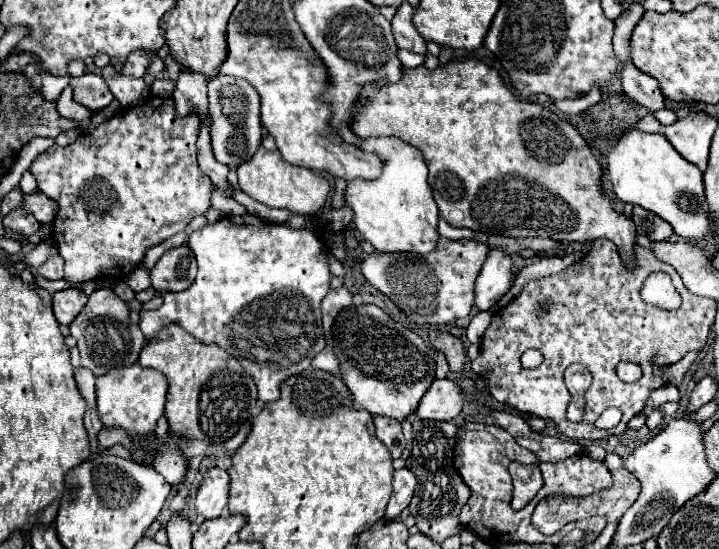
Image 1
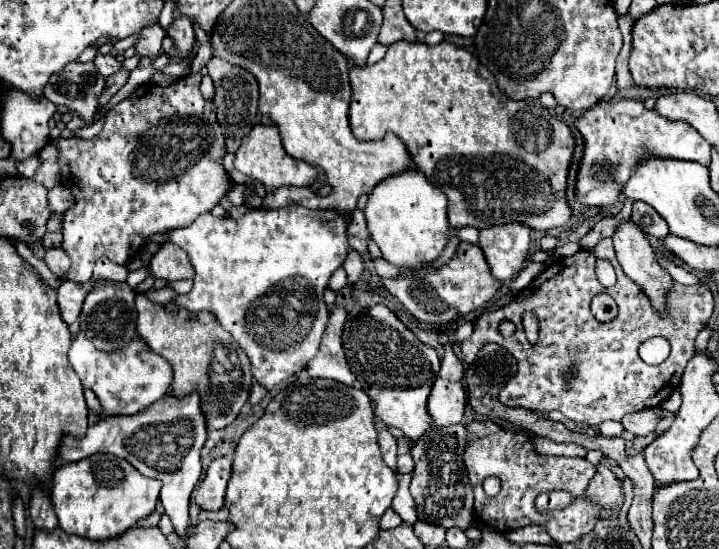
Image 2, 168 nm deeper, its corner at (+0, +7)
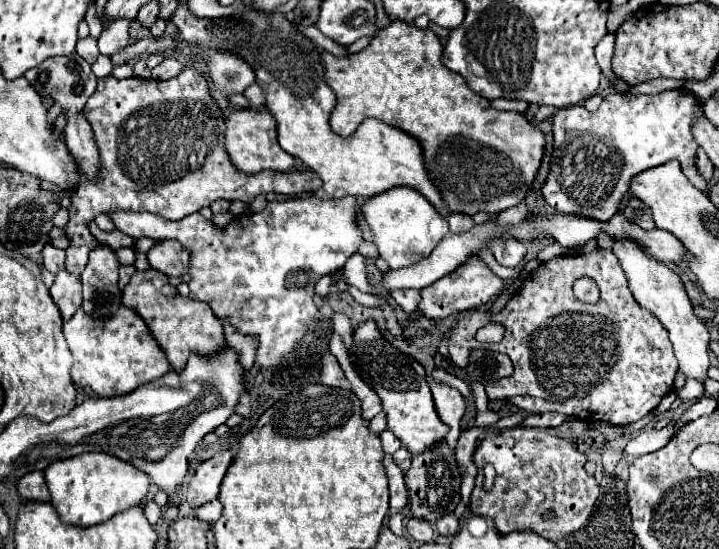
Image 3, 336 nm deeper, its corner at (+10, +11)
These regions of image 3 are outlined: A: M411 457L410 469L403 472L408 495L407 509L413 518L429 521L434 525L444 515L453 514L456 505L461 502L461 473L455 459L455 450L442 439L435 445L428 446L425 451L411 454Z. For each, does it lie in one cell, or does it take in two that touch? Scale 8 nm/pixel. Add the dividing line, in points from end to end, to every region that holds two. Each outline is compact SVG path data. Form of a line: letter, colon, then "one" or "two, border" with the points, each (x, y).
A: one

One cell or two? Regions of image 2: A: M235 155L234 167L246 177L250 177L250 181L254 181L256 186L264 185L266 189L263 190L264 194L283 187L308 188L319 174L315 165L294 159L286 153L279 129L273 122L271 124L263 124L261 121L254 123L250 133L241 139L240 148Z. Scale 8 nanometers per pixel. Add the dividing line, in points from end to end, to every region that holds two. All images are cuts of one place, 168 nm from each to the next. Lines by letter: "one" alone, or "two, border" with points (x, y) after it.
A: one

